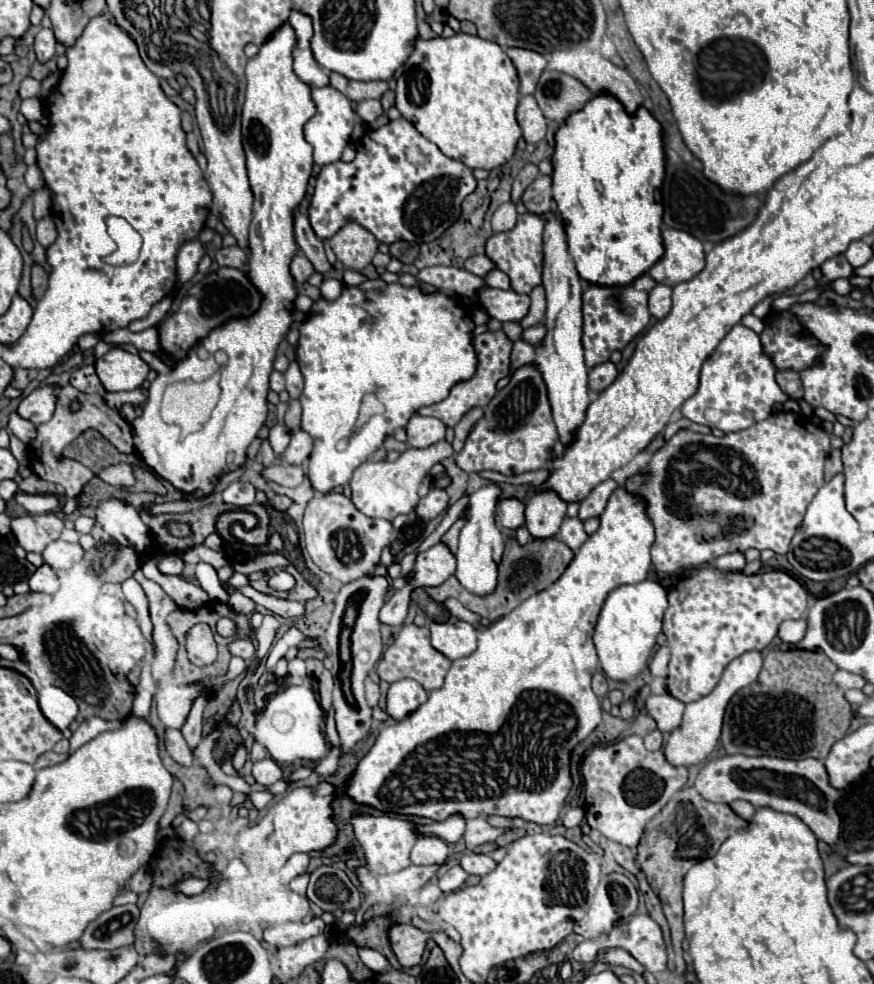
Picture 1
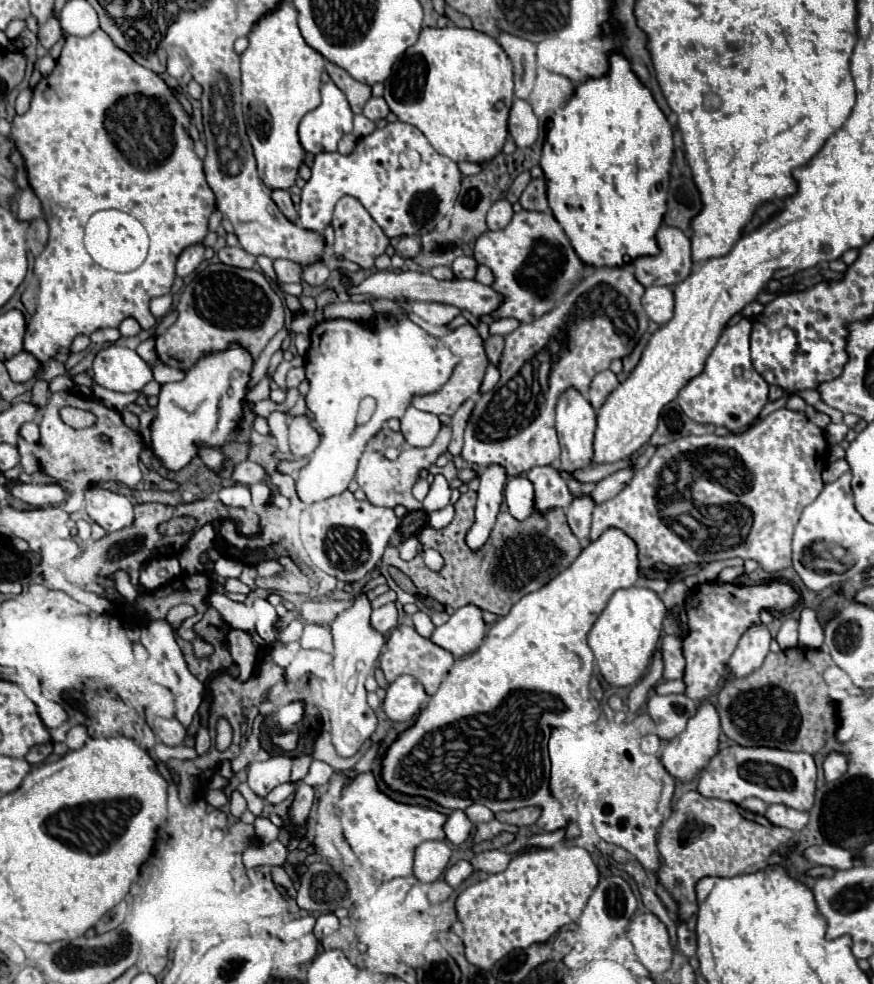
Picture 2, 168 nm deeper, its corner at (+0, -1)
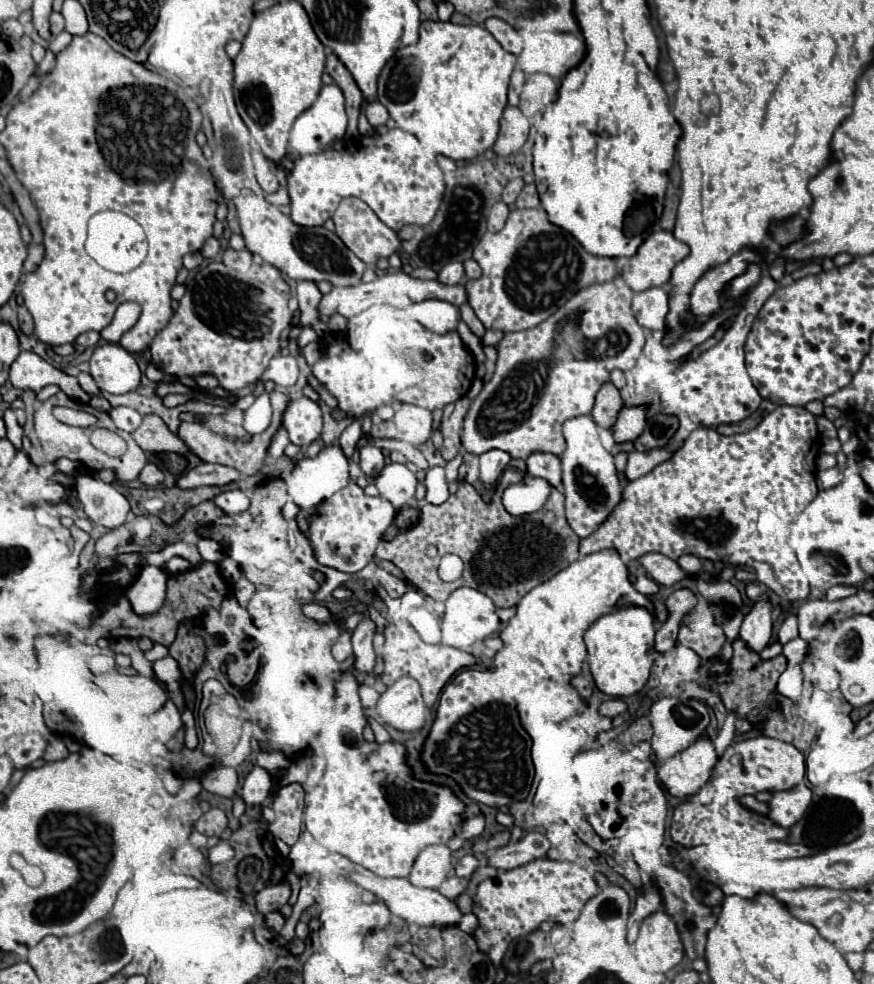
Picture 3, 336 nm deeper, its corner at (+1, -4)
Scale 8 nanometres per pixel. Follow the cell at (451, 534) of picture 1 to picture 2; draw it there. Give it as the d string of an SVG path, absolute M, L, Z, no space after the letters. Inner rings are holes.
M474 491L462 493L456 503L456 515L448 527L440 531L426 527L420 533L420 543L424 545L424 549L436 549L444 557L446 565L442 571L432 573L424 565L420 555L416 555L412 561L402 561L394 547L386 549L382 557L384 565L398 567L414 581L420 595L432 597L442 605L450 605L458 609L464 607L466 603L474 603L482 611L506 615L516 601L520 601L524 595L538 591L548 581L552 581L582 551L580 541L572 535L566 523L564 511L552 509L546 513L546 517L536 513L524 521L516 521L510 513L500 513L488 543L480 551L472 553L466 547L464 537L470 525L474 523L474 505L476 505L476 493Z

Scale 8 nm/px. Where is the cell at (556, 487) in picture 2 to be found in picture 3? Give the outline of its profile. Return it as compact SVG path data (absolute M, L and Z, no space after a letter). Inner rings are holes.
M529 454L527 472L545 478L551 486L561 484L561 460L555 454Z

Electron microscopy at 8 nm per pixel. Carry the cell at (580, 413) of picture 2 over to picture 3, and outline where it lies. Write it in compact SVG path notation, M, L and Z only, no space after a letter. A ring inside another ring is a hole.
M577 416L565 422L563 436L567 440L567 450L561 456L563 462L563 488L565 488L565 514L567 522L579 538L593 534L605 518L621 502L623 486L617 478L613 456L601 446L597 424L589 416Z

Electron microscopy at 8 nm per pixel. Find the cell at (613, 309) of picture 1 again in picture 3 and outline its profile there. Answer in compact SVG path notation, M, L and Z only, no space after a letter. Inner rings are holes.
M621 276L611 282L589 286L577 292L571 300L561 306L555 314L547 320L537 324L535 328L505 334L499 342L497 350L497 366L493 378L483 386L479 396L473 400L469 414L465 418L465 432L463 432L463 448L473 454L483 454L491 448L501 448L509 452L513 458L525 460L531 452L551 452L561 456L565 450L565 438L561 426L565 420L575 416L589 416L593 410L597 390L609 382L609 374L613 368L627 372L635 366L643 344L643 328L637 324L631 312L631 298L633 290L625 284ZM579 332L591 340L593 348L579 348Z

